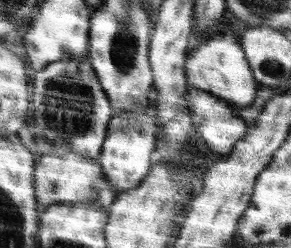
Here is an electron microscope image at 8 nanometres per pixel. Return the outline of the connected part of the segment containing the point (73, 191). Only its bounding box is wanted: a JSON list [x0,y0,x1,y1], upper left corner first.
[36,152,118,210]

